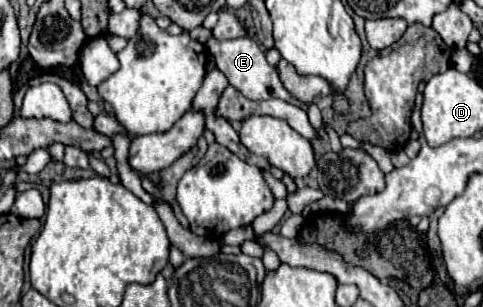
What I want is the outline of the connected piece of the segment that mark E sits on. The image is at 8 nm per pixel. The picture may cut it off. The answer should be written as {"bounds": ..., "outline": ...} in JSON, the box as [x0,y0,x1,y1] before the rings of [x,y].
{"bounds":[206,38,298,104],"outline":[[[210,38],[206,42],[206,48],[208,52],[212,54],[214,62],[216,62],[216,68],[228,78],[228,82],[238,88],[246,98],[250,100],[270,100],[270,98],[280,98],[280,100],[286,100],[290,104],[298,104],[298,100],[294,100],[284,88],[282,88],[282,82],[278,80],[278,72],[266,62],[266,56],[264,56],[264,50],[252,40],[252,38],[234,38],[234,40],[226,40],[226,42],[220,42],[220,40],[214,40]]]}

